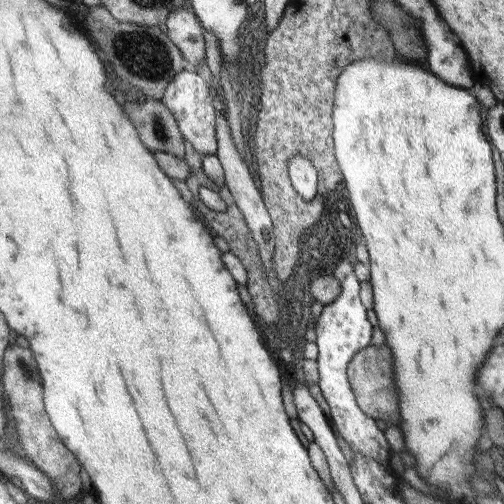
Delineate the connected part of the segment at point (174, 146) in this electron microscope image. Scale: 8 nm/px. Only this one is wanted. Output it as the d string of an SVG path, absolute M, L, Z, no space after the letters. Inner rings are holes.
M147 97L145 102L122 102L122 109L128 115L128 119L134 123L134 127L140 134L142 143L150 150L170 153L180 159L184 159L184 137L179 132L178 123L168 111L166 105L160 100Z

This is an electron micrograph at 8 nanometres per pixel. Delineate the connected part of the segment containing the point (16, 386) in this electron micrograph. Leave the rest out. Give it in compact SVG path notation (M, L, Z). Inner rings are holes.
M17 341L15 346L6 350L4 359L4 373L2 384L5 390L5 398L9 407L8 416L16 429L16 436L20 442L20 448L26 452L27 459L33 462L58 490L60 499L68 502L74 499L82 486L80 480L79 460L70 452L69 448L60 440L59 434L52 426L49 416L45 411L42 378L37 360L34 360L33 352L28 346Z

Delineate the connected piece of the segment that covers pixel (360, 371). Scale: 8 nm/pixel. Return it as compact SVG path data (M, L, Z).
M371 345L360 350L352 358L347 372L348 382L355 393L358 407L369 417L380 418L387 423L398 425L400 424L399 393L394 383L393 362L392 350L388 345L380 348Z

